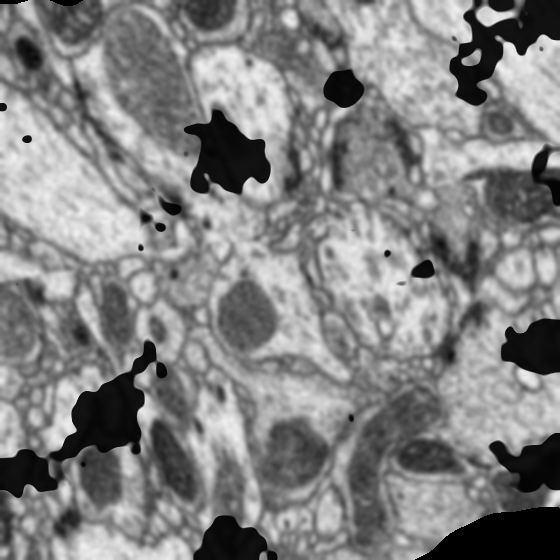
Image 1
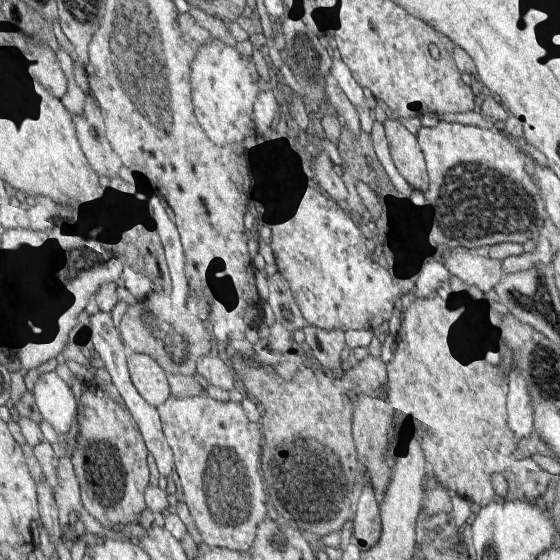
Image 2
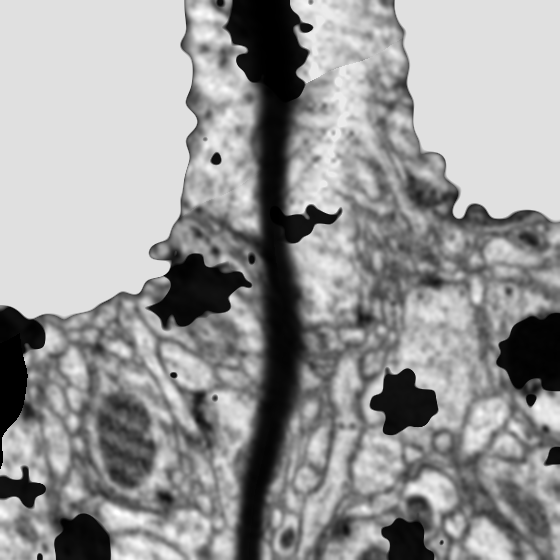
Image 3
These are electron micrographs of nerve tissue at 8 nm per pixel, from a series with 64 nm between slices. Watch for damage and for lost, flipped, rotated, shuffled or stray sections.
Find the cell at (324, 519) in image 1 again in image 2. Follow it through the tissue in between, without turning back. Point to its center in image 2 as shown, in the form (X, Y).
(367, 532)

